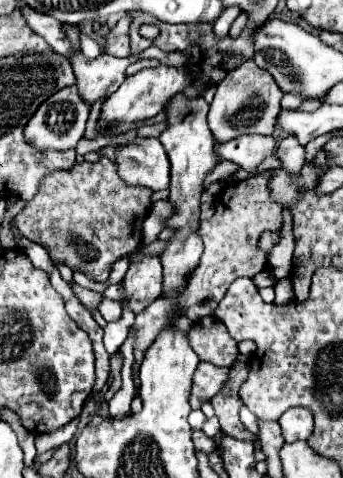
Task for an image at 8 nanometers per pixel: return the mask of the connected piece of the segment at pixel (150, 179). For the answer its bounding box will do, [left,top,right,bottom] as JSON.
[117,138,169,190]

